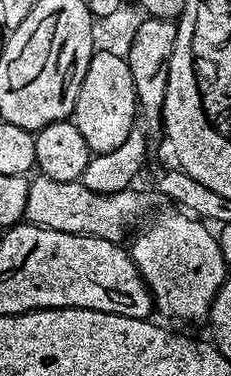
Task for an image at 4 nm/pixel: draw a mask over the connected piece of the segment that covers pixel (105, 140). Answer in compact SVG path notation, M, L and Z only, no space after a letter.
M96 51L89 61L85 81L81 81L81 93L77 93L73 122L81 129L85 145L92 153L99 155L118 149L125 142L131 130L137 125L137 104L133 77L129 74L126 58Z

